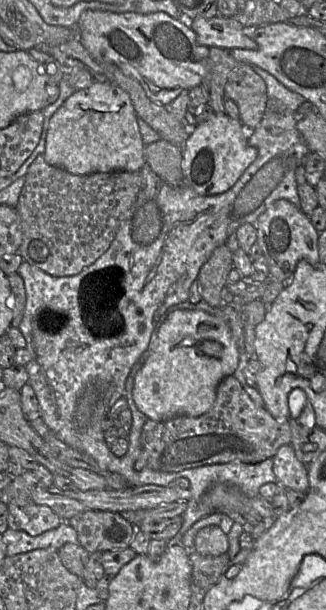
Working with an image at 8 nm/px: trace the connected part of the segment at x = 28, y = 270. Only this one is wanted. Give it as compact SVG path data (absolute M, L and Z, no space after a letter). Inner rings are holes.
M254 64L248 65L265 81L267 104L261 122L248 133L248 143L257 149L257 158L229 190L217 195L204 196L186 183L171 186L145 163L140 170L140 190L128 216L120 225L109 248L93 264L77 275L64 277L47 274L25 260L17 270L24 281L26 292L26 304L19 330L30 353L30 361L25 366L28 383L38 399L40 416L51 432L65 444L91 456L101 469L124 477L129 487L168 486L177 478L186 478L190 482L191 497L182 515L182 525L175 537L167 542L167 546L180 544L183 535L192 525L209 513L203 507L201 498L213 485L229 484L245 496L254 498L259 496L259 488L262 485L277 481L271 458L258 463L213 464L170 473L150 469L137 471L134 465L141 451L141 431L148 418L139 410L134 411L134 420L127 438L128 450L122 457L116 457L111 453L102 429L102 421L107 417L112 405L125 396L126 381L132 371L137 371L148 349L153 331L164 322L166 312L170 308L188 301L190 287L197 280L201 267L213 251L225 244L228 237L235 234L241 225L249 223L255 226L258 217L278 199L288 200L300 208L295 171L298 166L303 165L303 160L310 151L297 130L295 112L304 103L305 98L285 87L262 68Z

